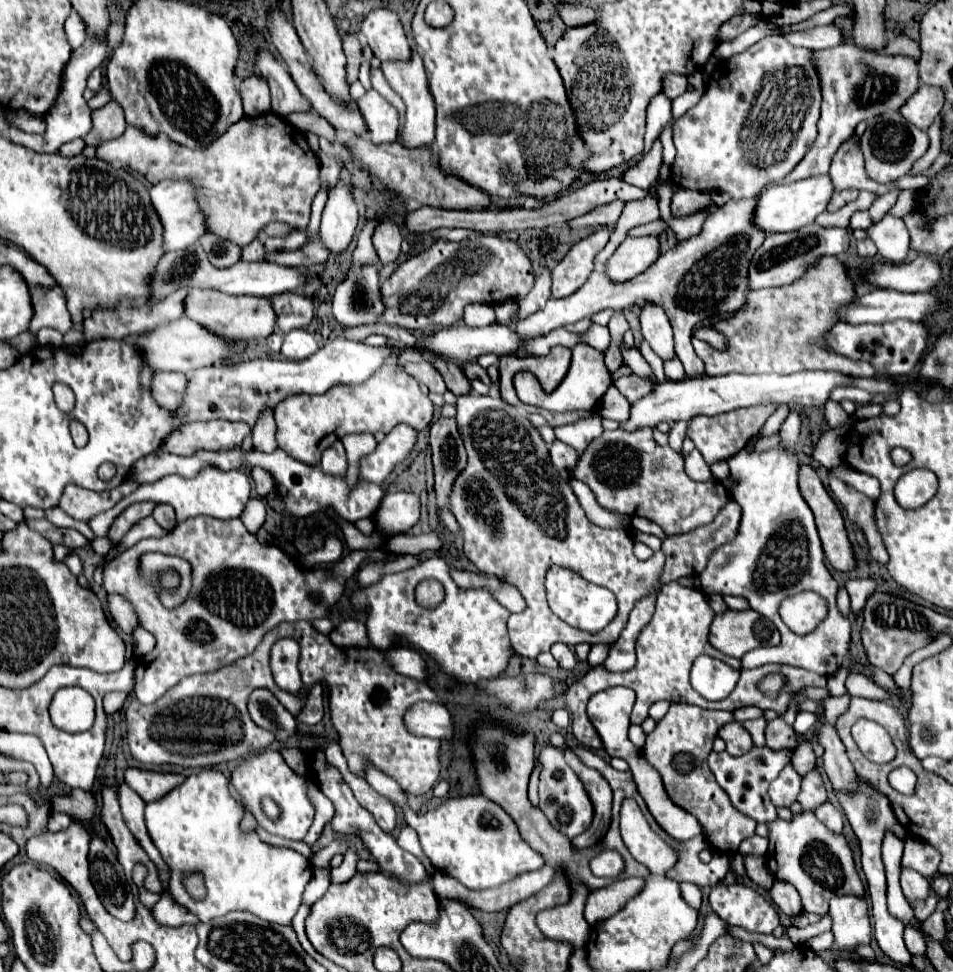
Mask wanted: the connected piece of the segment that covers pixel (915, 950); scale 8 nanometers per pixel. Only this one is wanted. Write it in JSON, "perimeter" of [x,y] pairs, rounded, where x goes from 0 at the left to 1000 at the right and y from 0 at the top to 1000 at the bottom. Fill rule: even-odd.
{"perimeter":[[[951,954],[948,965],[951,975],[956,981],[970,983],[972,980],[972,971],[965,959],[960,957],[960,955]]]}

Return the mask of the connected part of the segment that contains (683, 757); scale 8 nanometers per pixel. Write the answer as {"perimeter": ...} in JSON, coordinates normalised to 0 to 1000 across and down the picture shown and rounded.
{"perimeter":[[[704,724],[702,733],[689,743],[687,751],[679,757],[675,776],[683,788],[687,788],[696,800],[698,813],[704,823],[725,835],[738,848],[740,862],[744,868],[757,877],[771,877],[780,862],[792,858],[792,844],[778,837],[765,823],[759,811],[752,809],[744,788],[742,778],[748,772],[748,761],[757,747],[769,743],[769,733],[740,730],[727,724]]]}

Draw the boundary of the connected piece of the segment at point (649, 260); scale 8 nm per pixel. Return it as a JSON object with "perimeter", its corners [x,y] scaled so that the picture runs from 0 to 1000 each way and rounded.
{"perimeter":[[[689,243],[656,245],[645,261],[639,265],[635,280],[645,290],[656,290],[660,286],[677,280],[692,265],[694,249]]]}

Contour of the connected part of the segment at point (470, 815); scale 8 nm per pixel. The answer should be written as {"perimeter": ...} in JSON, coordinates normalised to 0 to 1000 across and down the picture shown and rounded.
{"perimeter":[[[387,788],[385,805],[398,817],[423,831],[425,844],[440,858],[442,872],[446,881],[452,885],[452,889],[461,897],[475,901],[494,916],[524,912],[549,897],[566,895],[572,889],[570,882],[561,879],[553,870],[553,866],[549,866],[538,842],[526,829],[522,829],[505,817],[471,821],[467,827],[463,827],[463,831],[439,838],[429,831],[425,817],[412,800],[406,800],[391,792],[391,788]]]}

